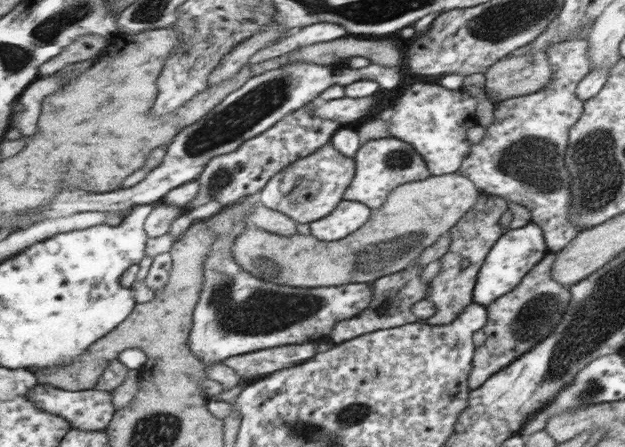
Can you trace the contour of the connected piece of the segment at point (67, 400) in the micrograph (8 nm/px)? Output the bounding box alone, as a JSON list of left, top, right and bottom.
[31,383,117,431]

